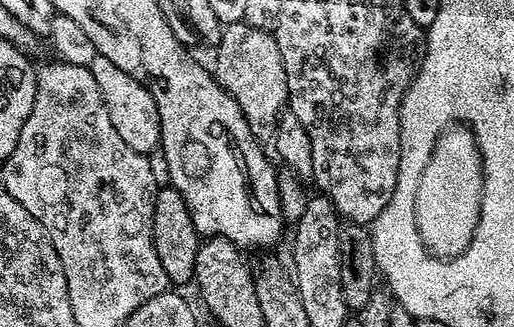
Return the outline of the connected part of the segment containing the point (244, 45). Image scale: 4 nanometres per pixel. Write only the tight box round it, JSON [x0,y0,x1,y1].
[213,21,289,141]

